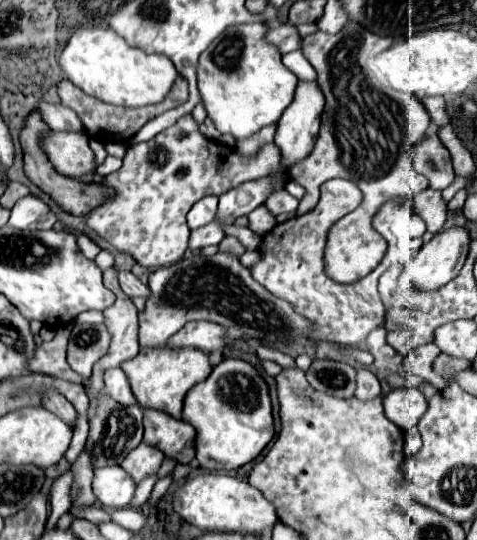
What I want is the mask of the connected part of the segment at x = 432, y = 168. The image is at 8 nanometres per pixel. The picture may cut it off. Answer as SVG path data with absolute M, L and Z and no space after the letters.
M427 135L419 145L415 145L415 149L411 149L411 161L415 171L425 175L429 179L429 187L435 191L447 189L455 179L449 151L437 135Z

